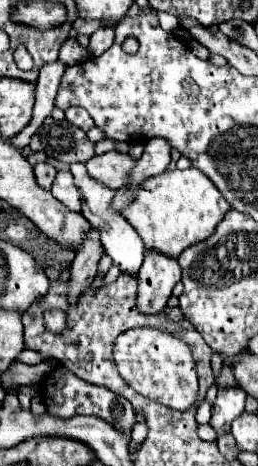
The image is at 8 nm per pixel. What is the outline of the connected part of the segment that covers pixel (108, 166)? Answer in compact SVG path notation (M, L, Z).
M117 151L95 155L85 163L89 177L103 183L109 189L121 187L123 181L127 179L127 171L131 171L133 165L135 161L129 159L127 153L117 153Z

